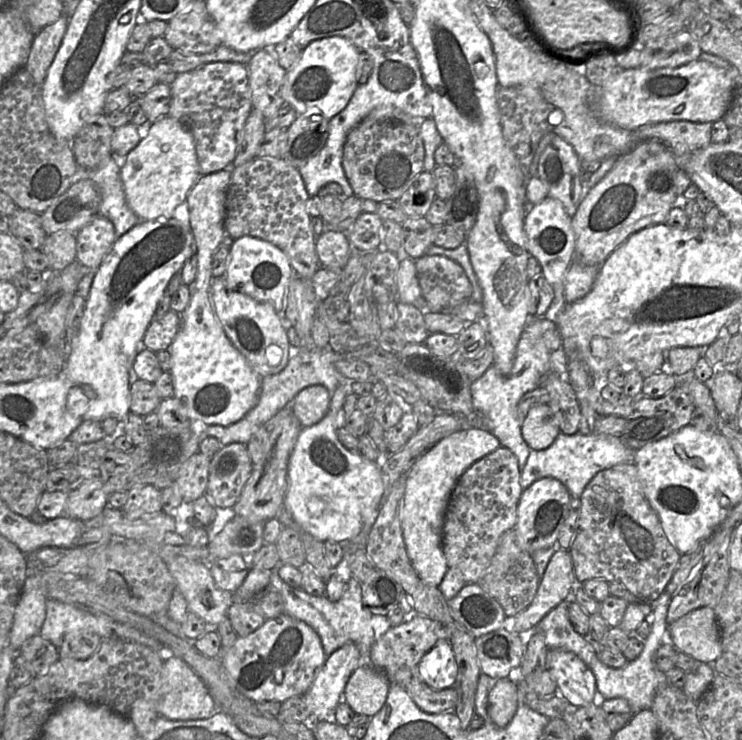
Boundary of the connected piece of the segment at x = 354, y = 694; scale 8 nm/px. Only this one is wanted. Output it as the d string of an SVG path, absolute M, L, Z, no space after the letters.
M362 662L349 677L343 700L355 714L373 717L384 705L389 691L389 681L380 670Z

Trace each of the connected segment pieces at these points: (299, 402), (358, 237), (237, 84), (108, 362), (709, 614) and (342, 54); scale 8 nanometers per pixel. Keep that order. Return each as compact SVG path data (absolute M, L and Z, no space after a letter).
M323 385L303 388L292 401L292 410L302 427L318 423L328 412L332 394Z
M363 212L347 233L351 246L359 251L378 251L383 241L382 219L377 213Z
M235 62L205 63L192 71L177 74L171 84L171 93L168 115L193 135L200 175L230 169L253 108L247 66Z
M175 218L140 221L119 237L94 271L78 335L70 343L63 376L80 387L88 399L84 420L107 417L127 420L130 386L137 380L133 364L160 298L171 278L195 254L190 225Z
M701 607L668 626L668 637L678 651L697 661L712 664L723 654L714 609Z
M332 36L318 39L303 48L297 63L286 70L282 97L293 106L298 115L317 108L330 120L341 112L359 85L357 65L360 49L344 37Z

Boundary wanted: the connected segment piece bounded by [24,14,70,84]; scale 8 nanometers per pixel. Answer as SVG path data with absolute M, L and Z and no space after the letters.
M63 14L34 36L25 61L25 68L34 81L42 84L66 33L70 16Z

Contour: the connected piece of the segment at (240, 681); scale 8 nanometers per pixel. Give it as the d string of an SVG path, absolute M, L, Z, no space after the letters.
M283 614L266 620L249 635L238 636L234 644L223 650L218 658L244 696L255 703L282 703L307 692L327 657L321 639L312 627Z

